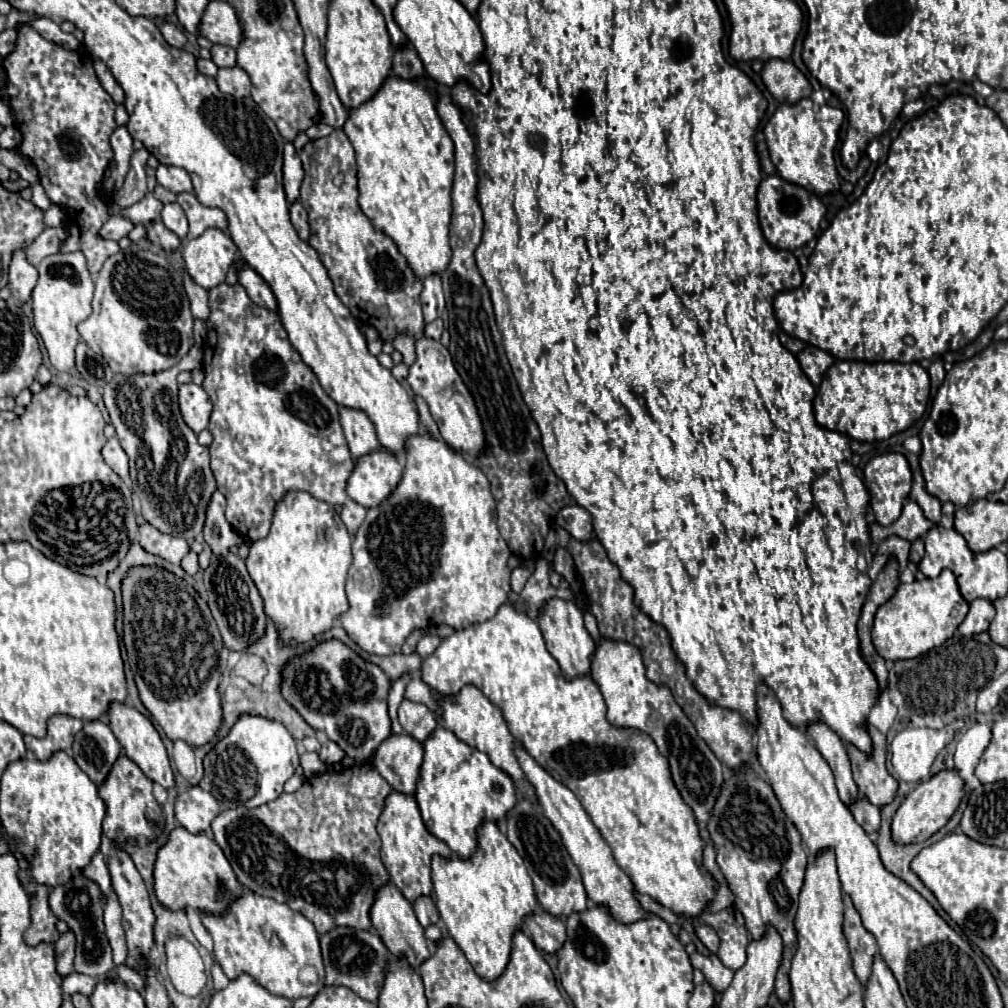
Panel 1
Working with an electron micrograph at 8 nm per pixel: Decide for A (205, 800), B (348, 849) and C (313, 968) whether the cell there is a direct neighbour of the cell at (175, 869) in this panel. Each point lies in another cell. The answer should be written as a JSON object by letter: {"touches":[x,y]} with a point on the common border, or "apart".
{"A":{"touches":[192,832]},"B":{"touches":[227,859]},"C":{"touches":[225,908]}}

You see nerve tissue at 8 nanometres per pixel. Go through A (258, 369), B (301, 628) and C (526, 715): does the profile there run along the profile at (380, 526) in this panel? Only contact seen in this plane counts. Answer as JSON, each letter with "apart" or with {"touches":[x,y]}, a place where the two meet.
{"A":{"touches":[360,523]},"B":{"touches":[346,579]},"C":{"touches":[482,621]}}

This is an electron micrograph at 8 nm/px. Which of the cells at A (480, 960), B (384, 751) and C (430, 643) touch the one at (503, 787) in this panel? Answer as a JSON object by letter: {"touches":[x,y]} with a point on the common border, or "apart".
{"A":{"touches":[476,839]},"B":{"touches":[418,768]},"C":"apart"}

